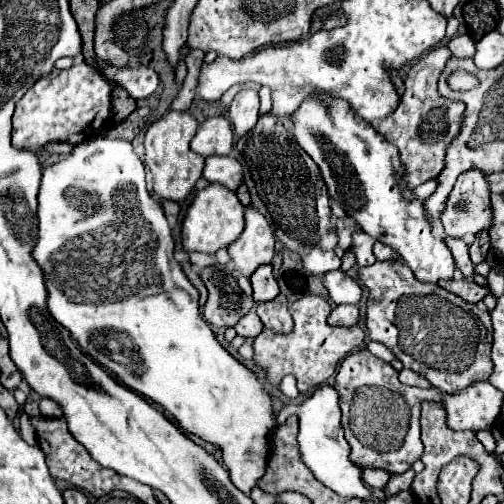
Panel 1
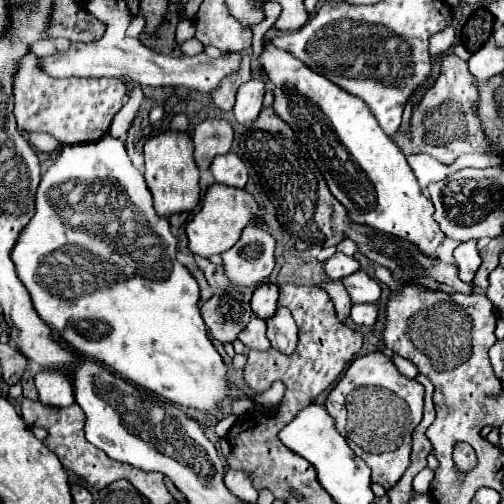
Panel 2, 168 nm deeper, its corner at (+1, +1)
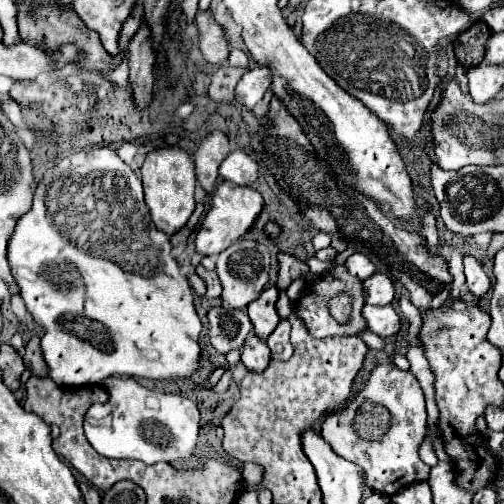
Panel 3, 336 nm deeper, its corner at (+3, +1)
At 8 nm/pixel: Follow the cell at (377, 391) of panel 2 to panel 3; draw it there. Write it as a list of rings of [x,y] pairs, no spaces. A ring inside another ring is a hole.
[[[392,363],[376,365],[364,389],[344,409],[324,419],[322,437],[340,457],[364,471],[364,483],[372,491],[390,497],[404,489],[404,485],[408,487],[428,479],[430,467],[418,455],[426,437],[424,393],[412,373],[400,371]]]

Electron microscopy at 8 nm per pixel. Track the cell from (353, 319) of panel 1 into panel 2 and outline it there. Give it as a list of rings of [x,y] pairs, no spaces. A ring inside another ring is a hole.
[[[352,305],[350,319],[354,325],[374,325],[376,321],[376,305]]]

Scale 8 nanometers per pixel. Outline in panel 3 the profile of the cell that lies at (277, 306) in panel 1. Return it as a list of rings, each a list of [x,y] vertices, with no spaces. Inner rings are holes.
[[[286,319],[280,321],[280,325],[276,327],[276,331],[266,339],[270,351],[272,351],[272,359],[280,359],[280,361],[288,361],[294,353],[292,343],[290,343],[290,323]]]

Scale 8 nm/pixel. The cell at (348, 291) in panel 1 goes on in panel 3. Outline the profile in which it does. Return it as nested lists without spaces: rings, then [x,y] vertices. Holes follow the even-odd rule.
[[[374,273],[374,277],[368,277],[364,281],[364,293],[368,305],[390,305],[396,295],[396,287],[390,277],[382,273]]]

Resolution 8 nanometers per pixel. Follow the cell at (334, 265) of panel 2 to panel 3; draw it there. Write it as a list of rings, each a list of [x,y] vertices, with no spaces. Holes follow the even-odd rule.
[[[354,253],[352,257],[348,257],[346,261],[346,267],[352,275],[356,275],[358,279],[366,279],[366,277],[372,277],[376,273],[376,265],[362,253]]]

